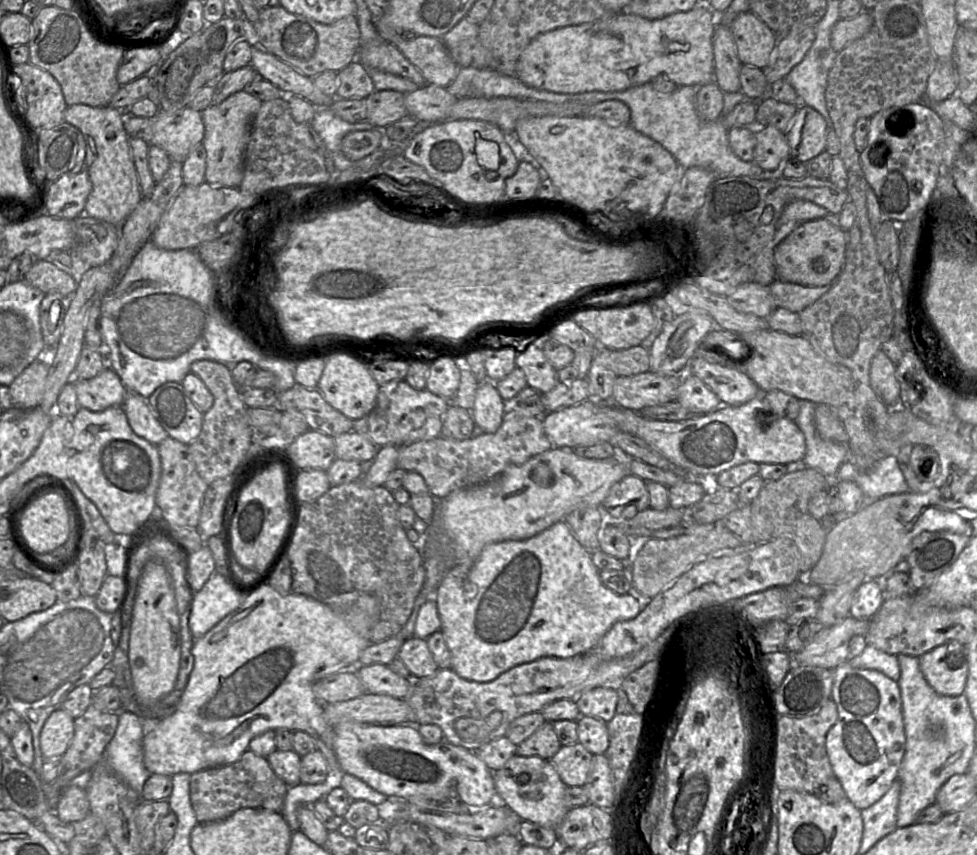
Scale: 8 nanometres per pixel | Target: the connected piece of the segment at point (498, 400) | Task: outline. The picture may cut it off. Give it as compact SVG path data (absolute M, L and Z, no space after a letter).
M487 380L479 383L471 412L475 424L485 433L493 433L499 429L508 408L509 403L501 397L494 382Z

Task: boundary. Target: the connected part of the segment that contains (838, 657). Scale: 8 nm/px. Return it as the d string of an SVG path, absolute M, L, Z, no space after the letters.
M851 616L824 627L800 652L793 655L794 665L817 666L834 670L849 659L849 641L854 635L865 636L870 621Z

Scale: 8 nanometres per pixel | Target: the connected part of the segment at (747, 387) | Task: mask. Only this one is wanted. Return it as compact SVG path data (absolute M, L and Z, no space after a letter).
M694 357L687 373L702 380L718 396L722 405L739 406L761 395L757 384L740 367Z

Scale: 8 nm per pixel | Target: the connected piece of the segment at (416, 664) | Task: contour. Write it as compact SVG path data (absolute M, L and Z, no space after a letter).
M415 636L407 638L397 657L408 668L413 679L430 677L439 669L428 648L426 639L423 638Z

